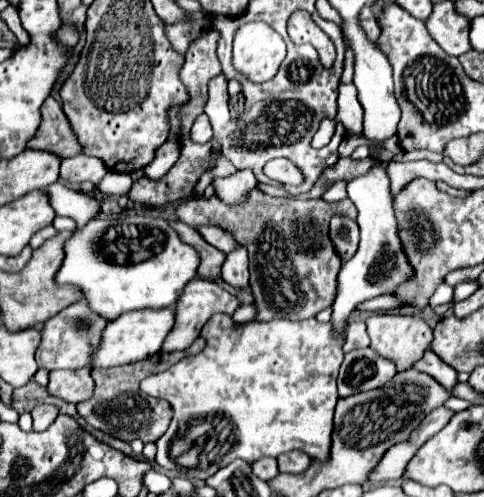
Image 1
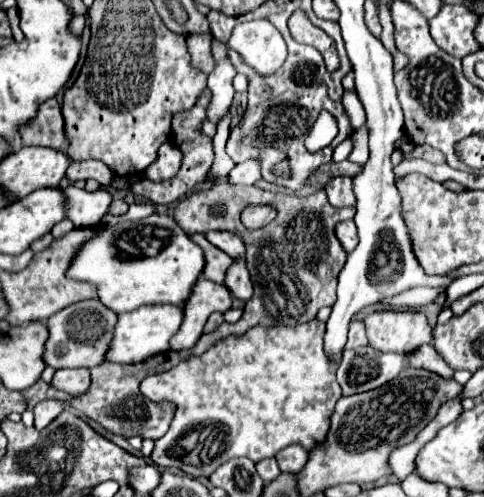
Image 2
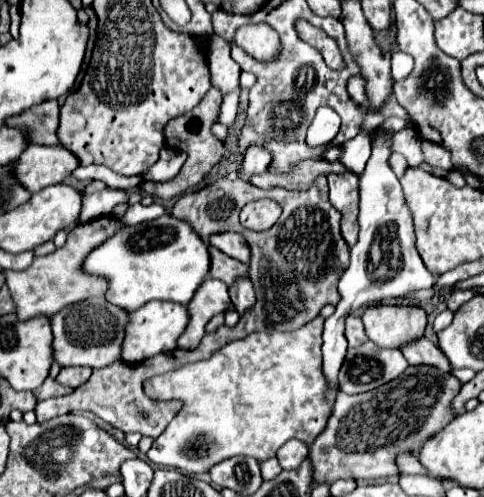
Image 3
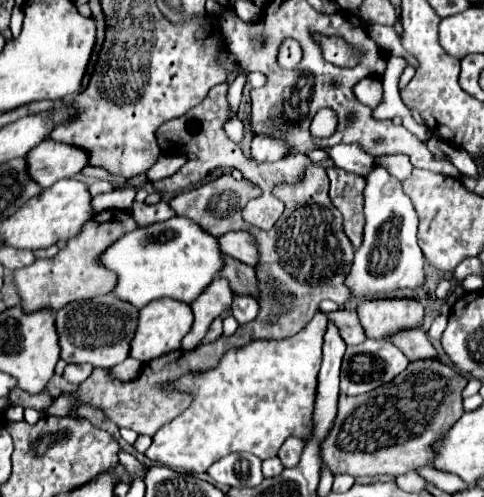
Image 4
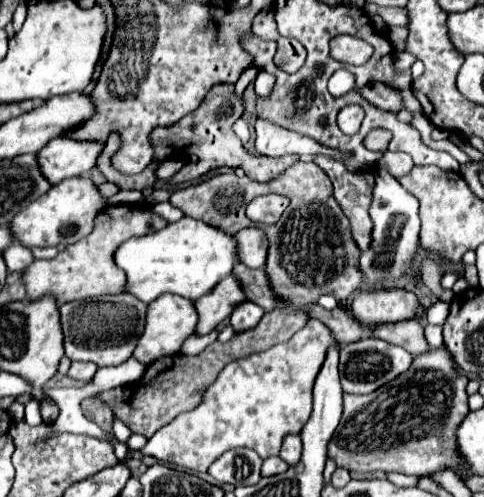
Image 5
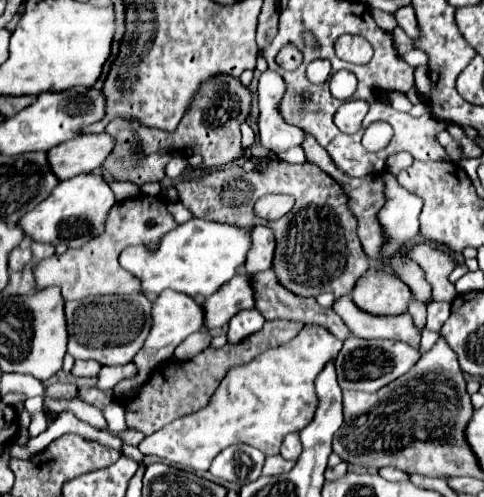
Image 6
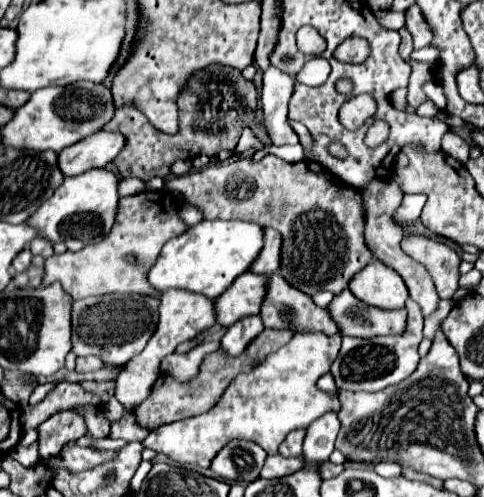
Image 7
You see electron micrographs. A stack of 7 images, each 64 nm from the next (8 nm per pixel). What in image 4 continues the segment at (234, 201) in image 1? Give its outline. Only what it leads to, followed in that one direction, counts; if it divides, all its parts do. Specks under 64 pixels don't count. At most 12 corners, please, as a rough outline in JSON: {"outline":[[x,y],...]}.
{"outline":[[260,134],[252,140],[254,162],[280,160],[286,148],[280,140]]}

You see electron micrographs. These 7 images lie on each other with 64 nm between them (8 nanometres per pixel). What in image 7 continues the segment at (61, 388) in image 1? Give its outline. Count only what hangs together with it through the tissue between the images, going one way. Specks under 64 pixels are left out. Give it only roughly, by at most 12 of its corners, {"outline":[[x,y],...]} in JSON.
{"outline":[[96,356],[76,358],[76,372],[96,372],[104,364]]}

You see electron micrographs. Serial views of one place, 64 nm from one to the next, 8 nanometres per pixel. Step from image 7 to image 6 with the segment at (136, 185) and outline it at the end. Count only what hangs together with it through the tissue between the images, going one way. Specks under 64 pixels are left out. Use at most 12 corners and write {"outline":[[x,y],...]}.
{"outline":[[110,180],[116,200],[132,198],[138,188],[130,182]]}

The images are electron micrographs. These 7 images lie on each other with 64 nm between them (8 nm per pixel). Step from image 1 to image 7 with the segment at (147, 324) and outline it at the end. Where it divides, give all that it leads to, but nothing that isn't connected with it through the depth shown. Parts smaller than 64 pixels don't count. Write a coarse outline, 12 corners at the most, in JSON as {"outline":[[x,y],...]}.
{"outline":[[164,290],[148,346],[116,378],[114,396],[136,408],[162,360],[214,324],[212,300]]}

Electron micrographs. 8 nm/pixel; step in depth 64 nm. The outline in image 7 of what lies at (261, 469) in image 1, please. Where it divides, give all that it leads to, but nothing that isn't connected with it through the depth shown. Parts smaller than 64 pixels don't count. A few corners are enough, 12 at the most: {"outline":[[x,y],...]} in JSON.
{"outline":[[266,458],[260,476],[282,478],[302,468],[302,458]]}

